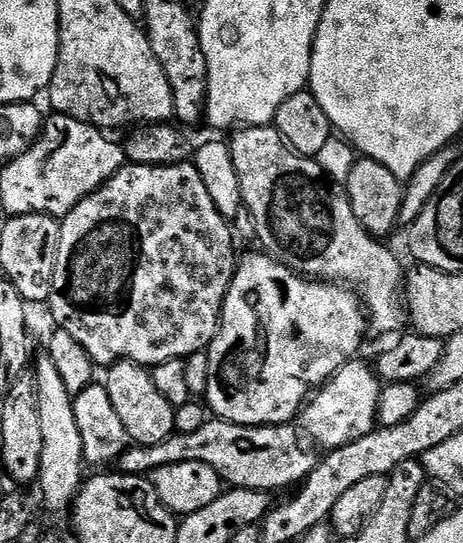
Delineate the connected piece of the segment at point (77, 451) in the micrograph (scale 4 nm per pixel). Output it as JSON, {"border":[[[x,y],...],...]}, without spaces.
{"border":[[[40,355],[37,359],[34,380],[38,419],[42,423],[42,463],[38,486],[40,485],[40,493],[44,496],[44,505],[50,512],[60,513],[63,509],[65,512],[80,492],[84,469],[86,470],[82,435],[78,435],[78,419],[74,419],[74,394],[66,389],[58,369],[54,367],[54,359],[47,355]]]}

